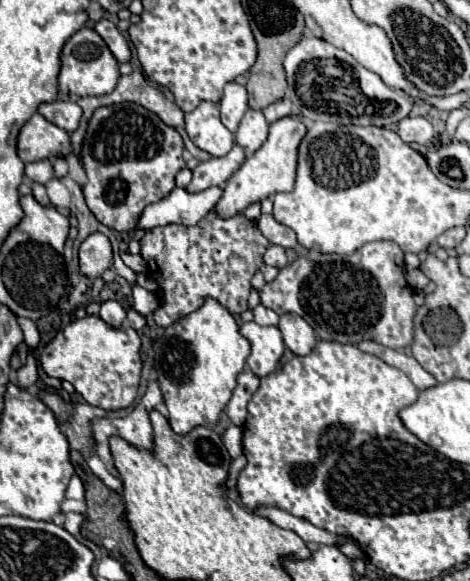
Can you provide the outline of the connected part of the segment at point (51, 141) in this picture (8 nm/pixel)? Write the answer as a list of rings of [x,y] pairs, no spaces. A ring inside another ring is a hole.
[[[34,114],[20,130],[16,142],[18,158],[22,162],[34,162],[50,158],[52,154],[68,154],[72,150],[68,132],[48,122],[42,114]]]

